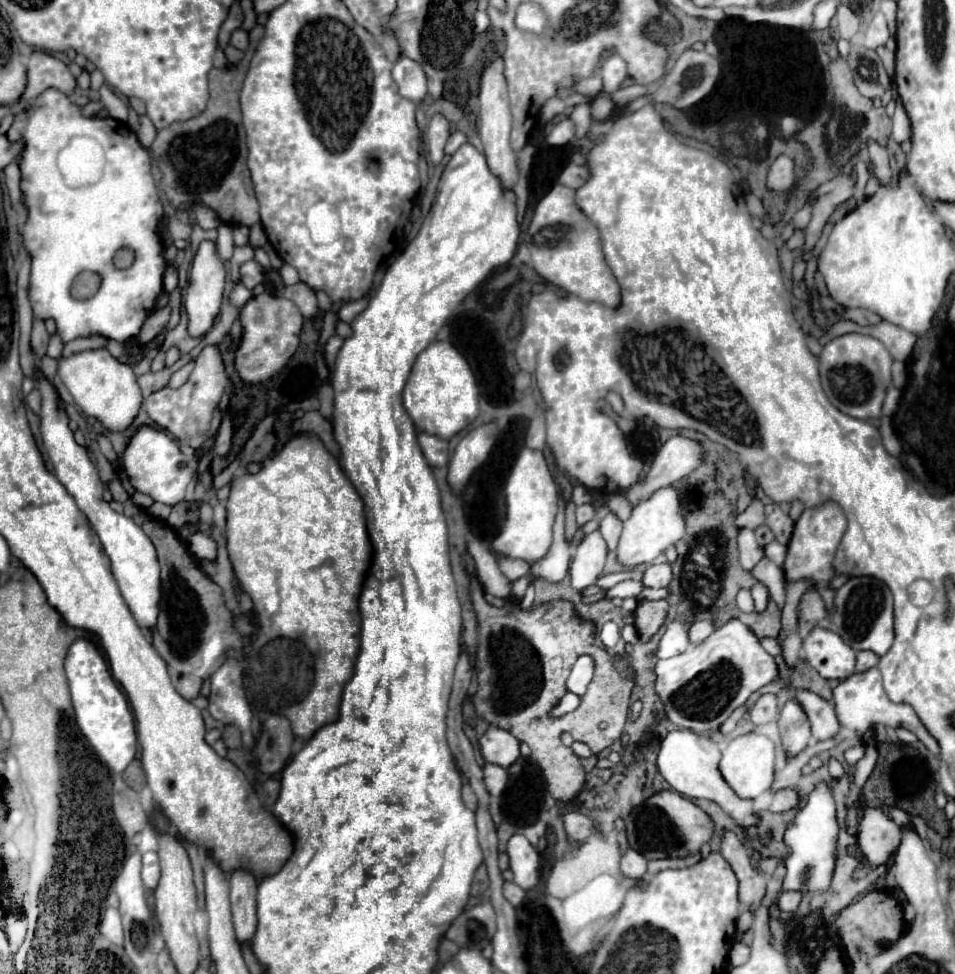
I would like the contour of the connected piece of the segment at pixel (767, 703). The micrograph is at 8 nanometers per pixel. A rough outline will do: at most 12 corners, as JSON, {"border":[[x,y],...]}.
{"border":[[762,695],[748,711],[754,725],[776,721],[776,695]]}

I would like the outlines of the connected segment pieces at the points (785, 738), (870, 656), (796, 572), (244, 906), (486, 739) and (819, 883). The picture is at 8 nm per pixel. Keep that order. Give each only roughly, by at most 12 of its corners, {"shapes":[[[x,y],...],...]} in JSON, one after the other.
{"shapes":[[[792,699],[778,719],[780,749],[798,755],[810,741],[808,717]],[[872,651],[856,653],[856,671],[866,671],[878,665]],[[836,503],[796,521],[786,579],[814,579],[828,607],[846,519]],[[246,871],[230,875],[232,921],[238,943],[256,933],[258,881]],[[490,727],[480,739],[488,763],[510,767],[520,743],[504,729]],[[816,785],[788,825],[784,891],[824,891],[836,807]]]}

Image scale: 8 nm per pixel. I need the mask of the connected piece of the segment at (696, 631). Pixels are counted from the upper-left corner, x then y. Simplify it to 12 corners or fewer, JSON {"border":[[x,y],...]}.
{"border":[[698,621],[688,631],[690,643],[702,643],[714,631],[710,621]]}

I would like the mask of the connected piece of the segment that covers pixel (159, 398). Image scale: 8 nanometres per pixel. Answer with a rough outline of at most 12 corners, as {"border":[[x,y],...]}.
{"border":[[208,345],[180,389],[144,401],[160,429],[200,449],[228,375]]}

